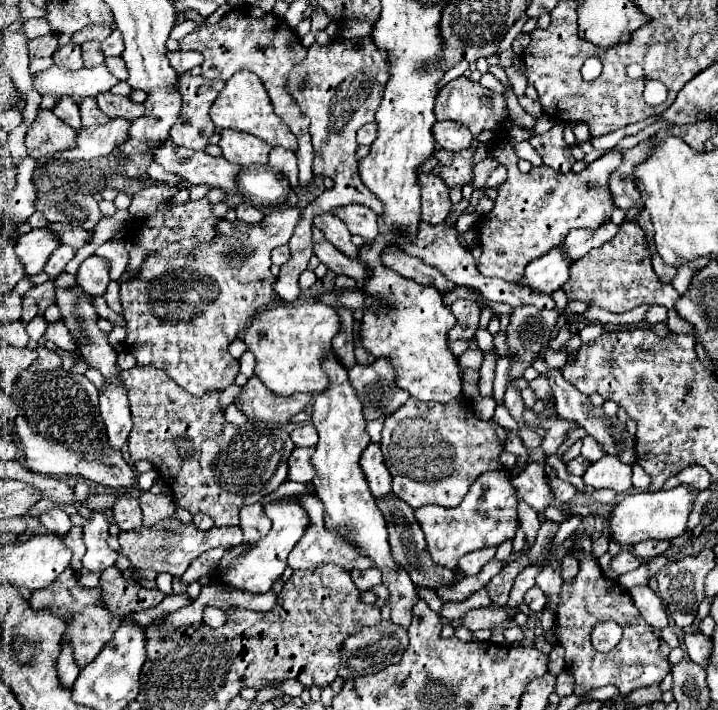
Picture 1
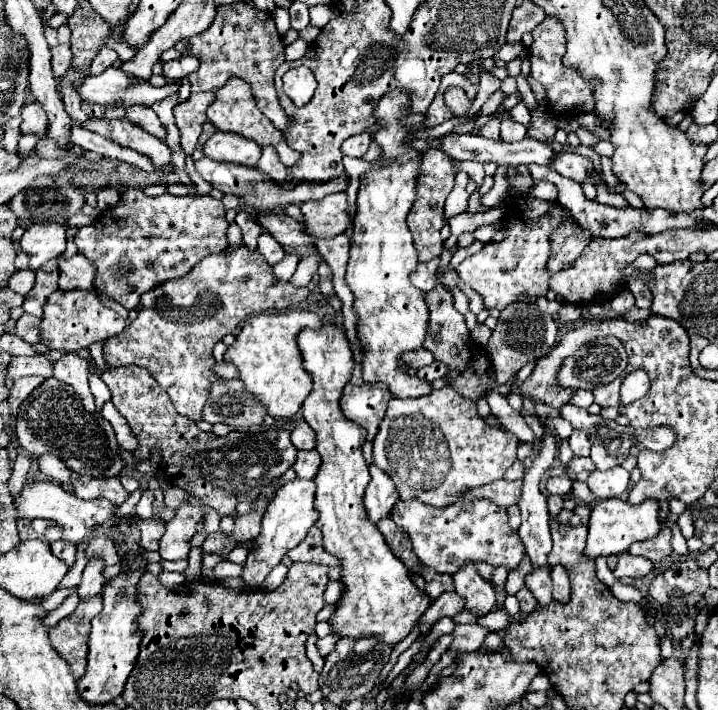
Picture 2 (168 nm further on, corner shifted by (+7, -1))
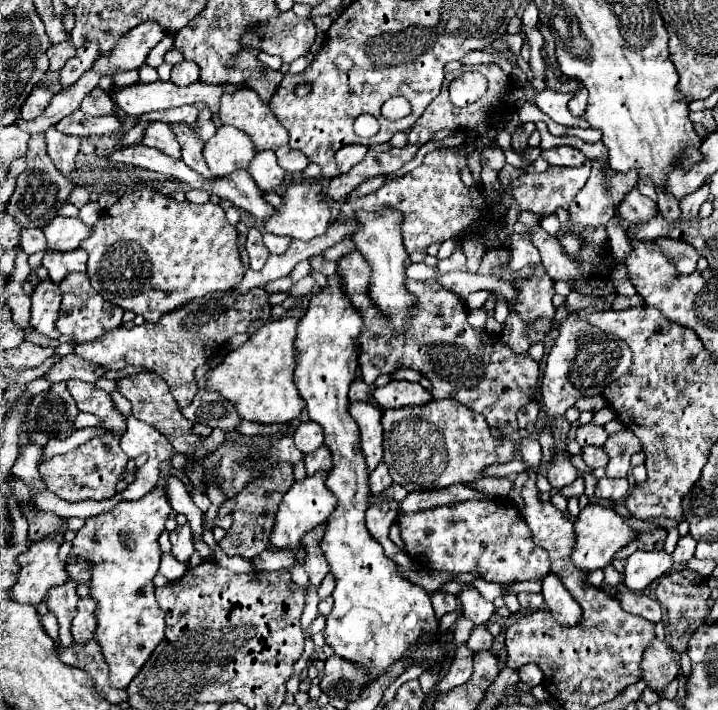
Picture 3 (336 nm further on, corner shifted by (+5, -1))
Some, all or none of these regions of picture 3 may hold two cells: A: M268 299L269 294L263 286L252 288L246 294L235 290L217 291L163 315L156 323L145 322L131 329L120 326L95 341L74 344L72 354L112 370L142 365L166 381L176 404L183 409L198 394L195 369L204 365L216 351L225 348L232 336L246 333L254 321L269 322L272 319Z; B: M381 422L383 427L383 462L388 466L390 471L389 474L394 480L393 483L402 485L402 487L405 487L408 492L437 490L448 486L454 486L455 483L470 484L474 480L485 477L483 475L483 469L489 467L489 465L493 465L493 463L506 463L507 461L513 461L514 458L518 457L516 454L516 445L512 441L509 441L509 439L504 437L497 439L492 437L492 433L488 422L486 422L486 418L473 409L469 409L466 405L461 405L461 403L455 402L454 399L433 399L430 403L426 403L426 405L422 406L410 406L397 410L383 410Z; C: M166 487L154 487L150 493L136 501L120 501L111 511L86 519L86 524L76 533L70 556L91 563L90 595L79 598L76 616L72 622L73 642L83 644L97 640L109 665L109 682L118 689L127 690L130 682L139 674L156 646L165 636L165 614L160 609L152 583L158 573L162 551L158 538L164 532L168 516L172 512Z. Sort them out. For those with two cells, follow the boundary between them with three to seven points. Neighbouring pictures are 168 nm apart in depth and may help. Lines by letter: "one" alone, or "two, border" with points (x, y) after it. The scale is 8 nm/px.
A: one
B: one
C: two, border (92, 596), (97, 604), (95, 608), (95, 619), (97, 621), (94, 629), (95, 639)

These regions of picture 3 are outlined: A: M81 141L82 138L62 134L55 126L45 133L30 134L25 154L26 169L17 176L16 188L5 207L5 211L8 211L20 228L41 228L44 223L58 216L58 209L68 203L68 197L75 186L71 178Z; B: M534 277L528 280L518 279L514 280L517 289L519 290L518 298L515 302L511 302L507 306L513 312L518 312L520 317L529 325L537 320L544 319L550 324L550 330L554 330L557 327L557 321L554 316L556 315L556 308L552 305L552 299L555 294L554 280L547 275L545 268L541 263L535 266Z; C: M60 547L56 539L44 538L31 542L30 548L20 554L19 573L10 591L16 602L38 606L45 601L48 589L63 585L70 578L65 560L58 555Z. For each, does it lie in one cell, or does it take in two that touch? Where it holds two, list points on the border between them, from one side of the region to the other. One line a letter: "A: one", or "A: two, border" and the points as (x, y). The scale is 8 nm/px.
A: two, border (45, 133), (46, 151), (49, 159), (70, 180)
B: one
C: one

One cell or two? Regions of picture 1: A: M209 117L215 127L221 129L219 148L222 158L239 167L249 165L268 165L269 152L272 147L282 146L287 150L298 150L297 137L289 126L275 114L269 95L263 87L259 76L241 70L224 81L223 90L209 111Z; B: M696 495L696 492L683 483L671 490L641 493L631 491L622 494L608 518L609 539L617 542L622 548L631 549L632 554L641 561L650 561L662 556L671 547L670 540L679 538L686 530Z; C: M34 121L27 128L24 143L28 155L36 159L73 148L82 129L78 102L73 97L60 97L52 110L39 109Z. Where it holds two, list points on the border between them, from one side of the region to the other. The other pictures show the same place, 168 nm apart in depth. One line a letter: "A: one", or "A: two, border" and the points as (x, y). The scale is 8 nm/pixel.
A: two, border (221, 130), (239, 127), (243, 131), (260, 137), (271, 147)
B: two, border (669, 541), (643, 540), (629, 548)
C: two, border (51, 111), (64, 121), (77, 131)

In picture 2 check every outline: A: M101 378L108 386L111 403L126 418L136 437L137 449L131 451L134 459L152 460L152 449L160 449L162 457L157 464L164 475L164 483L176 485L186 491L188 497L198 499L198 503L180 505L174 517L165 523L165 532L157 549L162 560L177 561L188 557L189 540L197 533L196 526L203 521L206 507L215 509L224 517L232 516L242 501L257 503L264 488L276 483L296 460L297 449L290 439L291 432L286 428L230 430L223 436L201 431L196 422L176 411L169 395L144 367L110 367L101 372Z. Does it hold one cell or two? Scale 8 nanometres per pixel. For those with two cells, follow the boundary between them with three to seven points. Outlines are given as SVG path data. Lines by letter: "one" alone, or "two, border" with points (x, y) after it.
A: one

